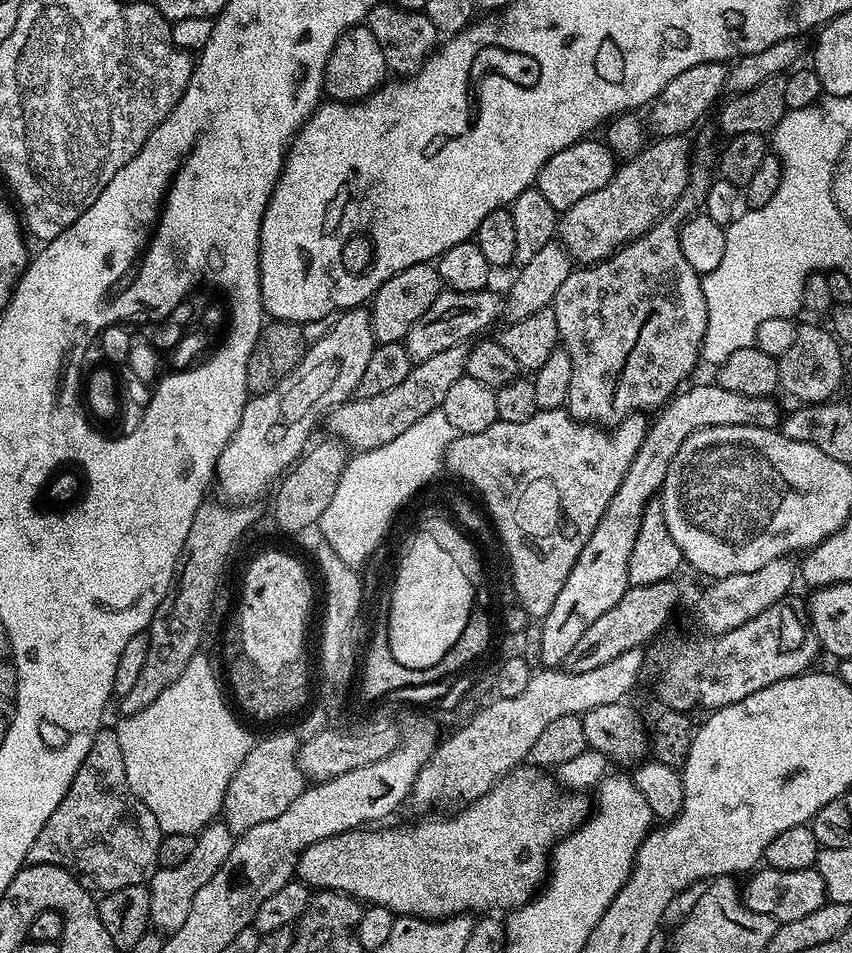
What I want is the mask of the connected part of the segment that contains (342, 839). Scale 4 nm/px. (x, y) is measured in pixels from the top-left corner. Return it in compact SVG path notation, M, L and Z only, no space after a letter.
M521 766L519 768L513 768L512 771L505 774L505 776L501 780L497 780L495 784L493 784L490 791L487 792L485 796L479 796L478 799L473 800L461 807L459 809L460 812L457 816L448 816L452 814L444 814L444 817L441 820L420 820L417 824L408 824L405 828L380 828L384 826L376 826L373 832L368 832L369 830L353 830L350 832L343 832L342 834L334 834L330 838L322 838L322 842L314 842L311 844L306 850L302 850L300 852L300 860L296 863L296 876L299 877L303 883L307 884L309 889L312 890L331 890L333 892L344 892L347 896L355 896L357 900L363 902L365 905L377 904L378 906L386 906L391 912L396 913L397 916L421 916L423 920L430 921L438 921L445 919L449 916L462 916L465 914L492 914L497 910L495 908L508 908L507 910L515 910L523 906L523 904L527 904L529 900L532 899L533 896L539 893L542 885L547 881L548 873L550 871L550 849L559 844L564 837L569 836L576 828L580 827L581 824L584 823L585 820L588 819L590 815L590 804L583 800L583 795L580 794L564 794L568 796L560 796L557 800L552 800L552 780L547 771L541 770L535 766Z

